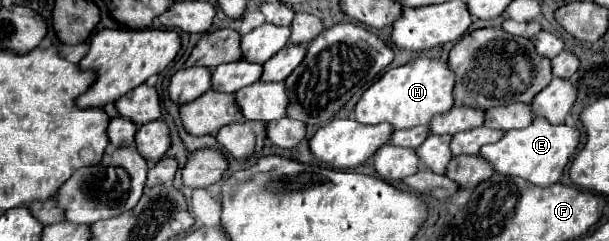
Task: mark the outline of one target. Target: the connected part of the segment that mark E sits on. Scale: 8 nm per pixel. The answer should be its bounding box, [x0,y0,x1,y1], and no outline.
[480,117,580,187]

